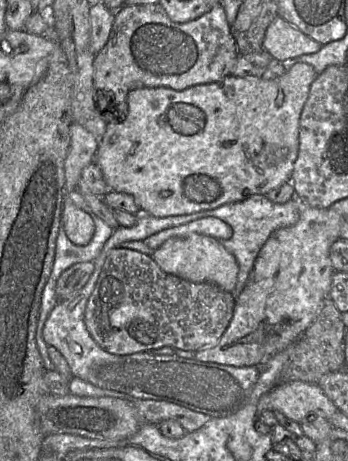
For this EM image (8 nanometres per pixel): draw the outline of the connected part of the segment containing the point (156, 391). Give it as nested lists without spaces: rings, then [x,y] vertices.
[[[204,211],[167,217],[156,217],[147,213],[136,215],[138,215],[138,219],[134,226],[119,226],[114,229],[99,256],[93,261],[94,271],[84,287],[69,298],[57,302],[44,324],[44,341],[63,355],[73,377],[80,378],[99,388],[120,392],[135,399],[168,401],[212,418],[234,415],[249,400],[252,388],[259,376],[256,366],[236,367],[203,362],[194,357],[155,355],[148,351],[116,355],[100,347],[87,330],[84,321],[85,308],[108,253],[112,249],[120,247],[123,242],[143,241],[161,230],[204,218]]]

